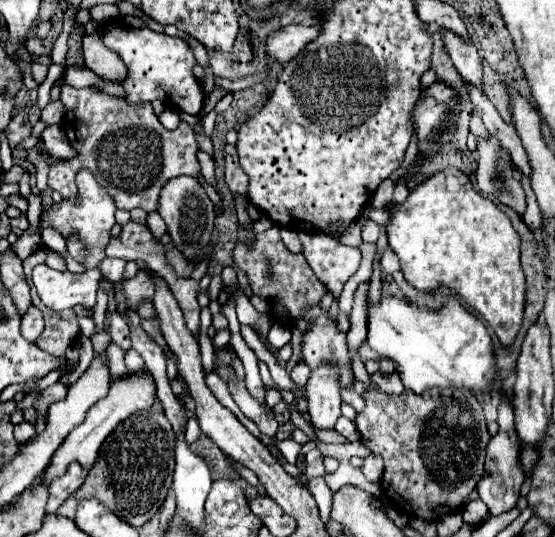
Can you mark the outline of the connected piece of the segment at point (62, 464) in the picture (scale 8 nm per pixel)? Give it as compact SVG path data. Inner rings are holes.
M142 368L142 370L136 370L136 372L128 372L126 376L122 378L112 378L110 380L110 392L106 398L98 400L86 414L86 420L76 426L66 438L64 442L60 444L60 448L52 454L52 460L50 464L44 468L44 472L40 474L40 480L44 482L52 482L54 478L58 476L64 476L68 472L68 466L72 462L78 462L84 472L88 472L96 460L98 460L98 450L102 446L102 442L106 440L106 436L120 424L124 422L128 416L134 416L138 412L144 412L144 410L150 410L150 406L154 404L156 400L156 384L154 384L154 378L152 374Z

